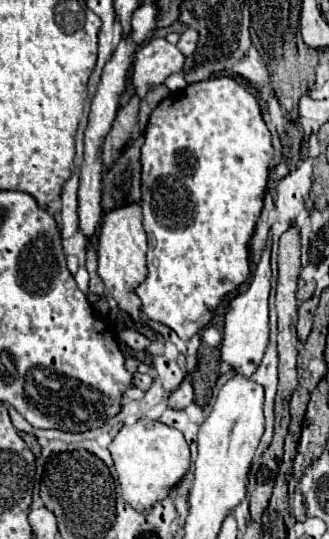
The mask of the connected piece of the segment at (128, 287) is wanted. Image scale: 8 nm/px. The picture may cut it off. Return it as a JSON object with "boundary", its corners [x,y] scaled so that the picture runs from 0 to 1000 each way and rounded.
{"boundary":[[[380,380],[380,388],[350,388],[343,395],[325,395],[313,421],[307,421],[307,440],[301,440],[301,514],[313,518],[319,540],[392,584],[429,581],[429,555],[410,547],[410,536],[447,518],[441,473],[447,473],[447,436],[429,417],[429,384],[422,380]]]}

